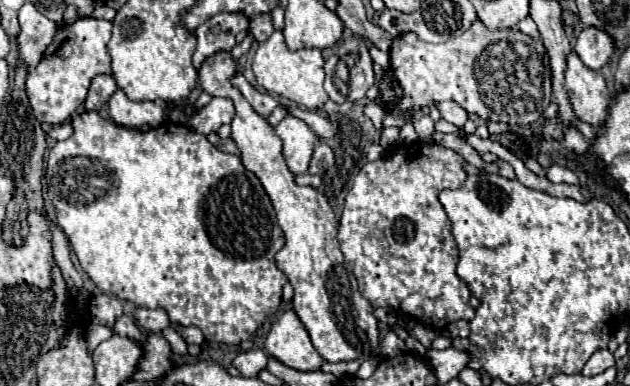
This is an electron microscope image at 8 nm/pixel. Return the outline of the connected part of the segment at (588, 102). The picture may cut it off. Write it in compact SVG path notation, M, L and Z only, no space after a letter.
M574 52L568 56L566 90L570 94L574 112L582 122L596 128L604 126L612 94L608 92L602 72L586 68Z

